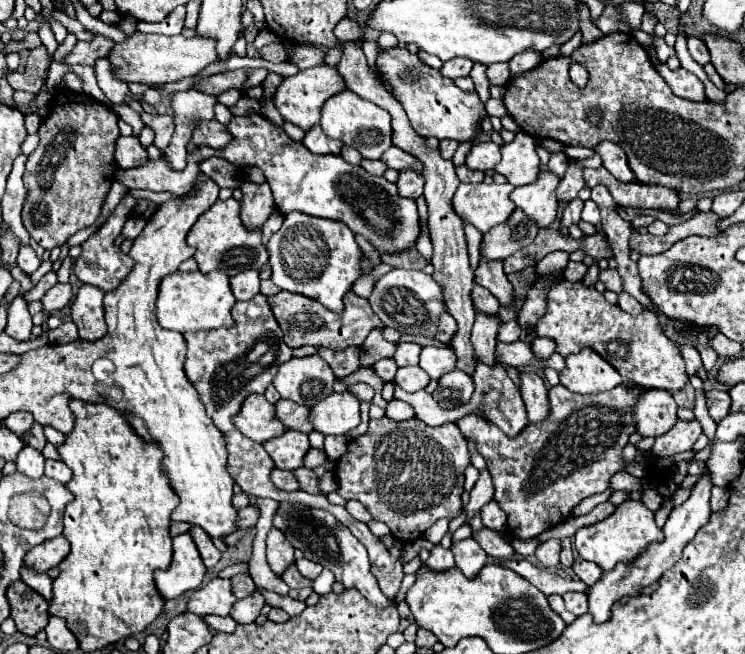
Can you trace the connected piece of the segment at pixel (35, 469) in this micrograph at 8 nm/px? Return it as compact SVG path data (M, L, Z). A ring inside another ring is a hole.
M32 446L22 448L22 452L16 458L16 464L18 464L18 470L24 472L26 476L40 478L44 474L44 456L42 456L42 452L34 450Z

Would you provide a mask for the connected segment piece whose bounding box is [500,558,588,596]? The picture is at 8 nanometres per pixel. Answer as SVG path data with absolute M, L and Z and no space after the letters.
M516 558L504 560L504 562L500 562L500 566L514 570L516 574L526 578L530 584L534 584L546 596L564 594L564 592L586 592L588 590L588 586L582 580L566 580L560 574L552 574L548 570L542 570L542 568L534 566L526 558L522 558L522 560L516 560Z

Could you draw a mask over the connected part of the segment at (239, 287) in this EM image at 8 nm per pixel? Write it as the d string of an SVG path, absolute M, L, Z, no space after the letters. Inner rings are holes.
M246 270L230 278L230 288L236 300L252 300L260 294L260 278L256 270Z

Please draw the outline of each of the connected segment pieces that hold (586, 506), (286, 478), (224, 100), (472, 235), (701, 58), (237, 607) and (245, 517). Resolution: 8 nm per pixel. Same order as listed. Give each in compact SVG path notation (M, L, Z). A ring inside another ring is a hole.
M608 487L603 493L595 494L593 496L590 496L580 504L578 504L572 511L573 516L582 516L590 513L594 507L597 505L604 503L608 501L609 497L612 494L612 490Z
M274 468L274 470L272 470L272 482L274 482L276 488L286 490L286 492L300 490L300 484L298 484L298 480L294 478L294 474L292 474L292 472L286 472L286 470Z
M234 88L234 90L226 90L226 92L222 92L222 94L218 96L218 102L230 108L230 106L234 106L234 104L240 100L240 96L242 96L242 92L236 90L236 88Z
M463 222L464 232L468 245L469 261L474 272L478 267L480 260L480 243L482 241L483 235L471 224Z
M690 36L690 38L688 38L688 50L690 50L692 58L694 58L700 66L706 66L706 64L710 62L710 52L708 52L708 48L706 48L706 44L704 44L702 38Z
M254 592L254 594L238 600L232 606L230 614L238 624L248 624L248 622L254 622L258 618L262 606L264 606L264 596L260 592Z
M246 506L242 510L238 510L238 528L248 528L248 526L254 526L256 524L256 518L258 518L258 510L254 506Z

